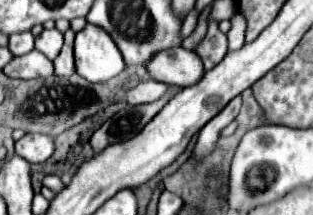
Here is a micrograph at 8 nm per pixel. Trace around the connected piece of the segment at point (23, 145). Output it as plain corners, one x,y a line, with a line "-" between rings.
26,133
20,141
16,141
16,153
30,163
44,163
52,157
54,149
54,139
42,133

